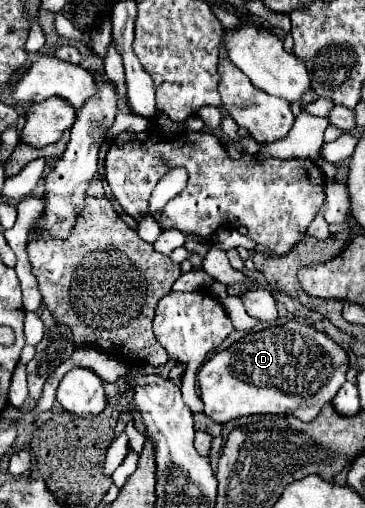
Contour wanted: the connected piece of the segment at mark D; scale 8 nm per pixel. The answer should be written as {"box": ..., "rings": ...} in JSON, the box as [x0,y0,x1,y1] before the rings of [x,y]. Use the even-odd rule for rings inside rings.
{"box":[197,322,349,424],"rings":[[[301,322],[249,332],[227,350],[215,352],[197,372],[205,414],[225,424],[249,414],[291,414],[311,422],[323,404],[331,402],[349,370],[347,350],[327,332]]]}

